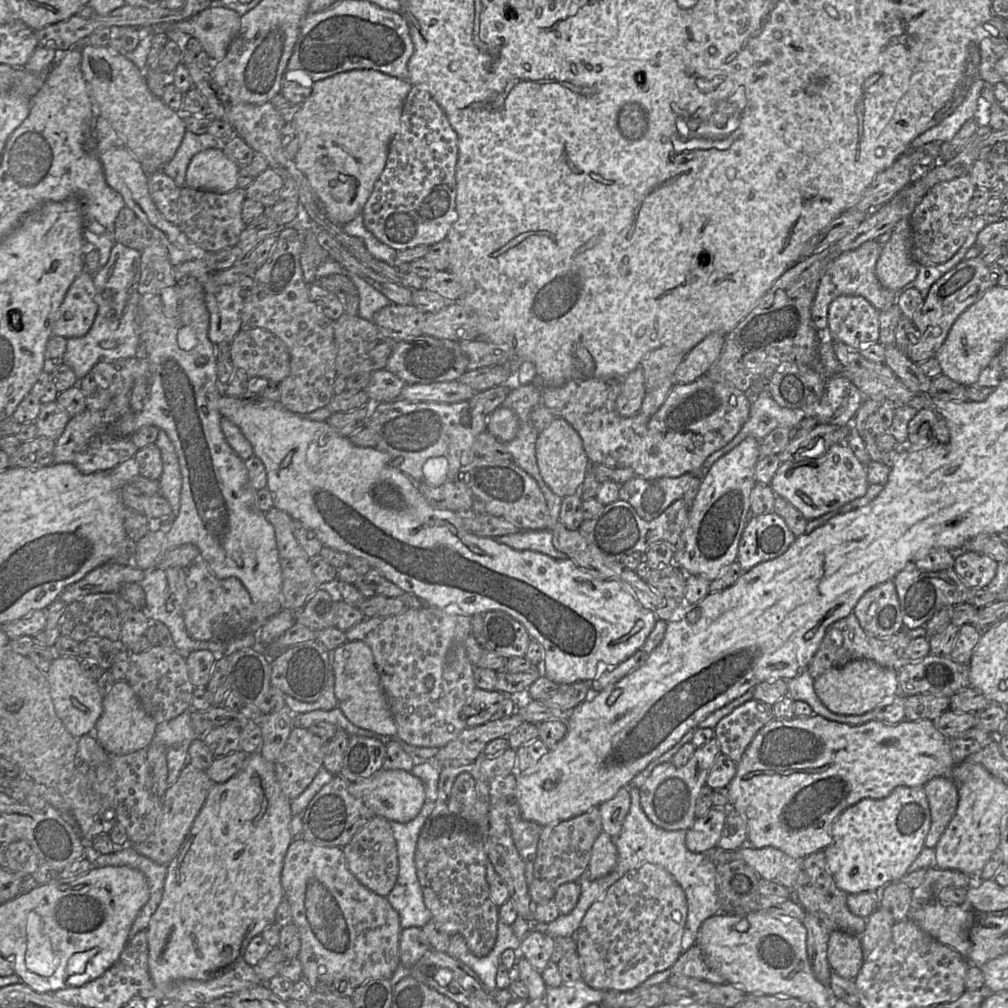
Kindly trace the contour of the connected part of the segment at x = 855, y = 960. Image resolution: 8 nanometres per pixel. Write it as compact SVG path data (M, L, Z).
M841 930L832 931L827 955L833 973L855 981L864 963L859 937Z

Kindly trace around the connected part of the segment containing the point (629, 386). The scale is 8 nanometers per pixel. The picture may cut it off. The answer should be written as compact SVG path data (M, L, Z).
M638 367L623 379L622 390L616 400L618 415L627 418L638 414L646 392L643 368Z

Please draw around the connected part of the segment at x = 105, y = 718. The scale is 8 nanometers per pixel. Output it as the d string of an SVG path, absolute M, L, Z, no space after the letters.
M120 680L103 697L102 713L94 729L97 741L109 755L124 755L146 750L152 742L156 726L157 722L144 710L132 687Z

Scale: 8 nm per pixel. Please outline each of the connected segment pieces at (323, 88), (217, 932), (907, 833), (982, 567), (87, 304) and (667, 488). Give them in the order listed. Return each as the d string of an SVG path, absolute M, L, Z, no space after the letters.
M373 69L337 73L314 83L309 97L290 121L297 129L300 142L294 159L296 167L307 177L334 224L342 227L362 213L385 167L389 145L400 129L404 102L411 87L408 79L399 79Z
M258 751L248 754L243 768L235 776L224 783L214 784L183 845L167 864L162 899L146 929L149 949L148 969L150 977L157 987L164 987L169 983L188 979L207 981L232 970L237 963L243 960L243 954L250 941L275 923L276 910L284 898L281 876L284 858L293 840L291 820L291 800L284 795L279 786L275 775L275 764L263 758Z
M897 786L885 798L866 798L847 808L832 824L832 841L823 850L837 887L847 894L858 894L881 891L886 885L899 882L924 848L930 825L930 809L923 786Z
M958 551L953 568L967 587L985 588L995 577L998 562L985 554Z
M82 271L69 287L52 327L53 336L79 338L88 333L97 313L93 275Z
M686 473L678 477L661 477L657 479L645 479L635 476L620 485L619 499L627 501L642 519L650 521L658 517L674 501L683 498L693 477L694 475L691 473Z

